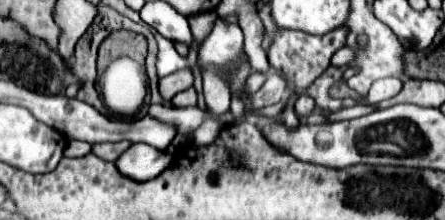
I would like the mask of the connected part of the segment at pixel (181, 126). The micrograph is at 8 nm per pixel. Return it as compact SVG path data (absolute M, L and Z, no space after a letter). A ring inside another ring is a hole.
M151 105L149 107L149 115L165 121L165 123L173 123L177 125L177 131L191 135L205 119L205 111L197 109L197 107L183 107L183 109L175 109L175 107L163 107L163 105Z

